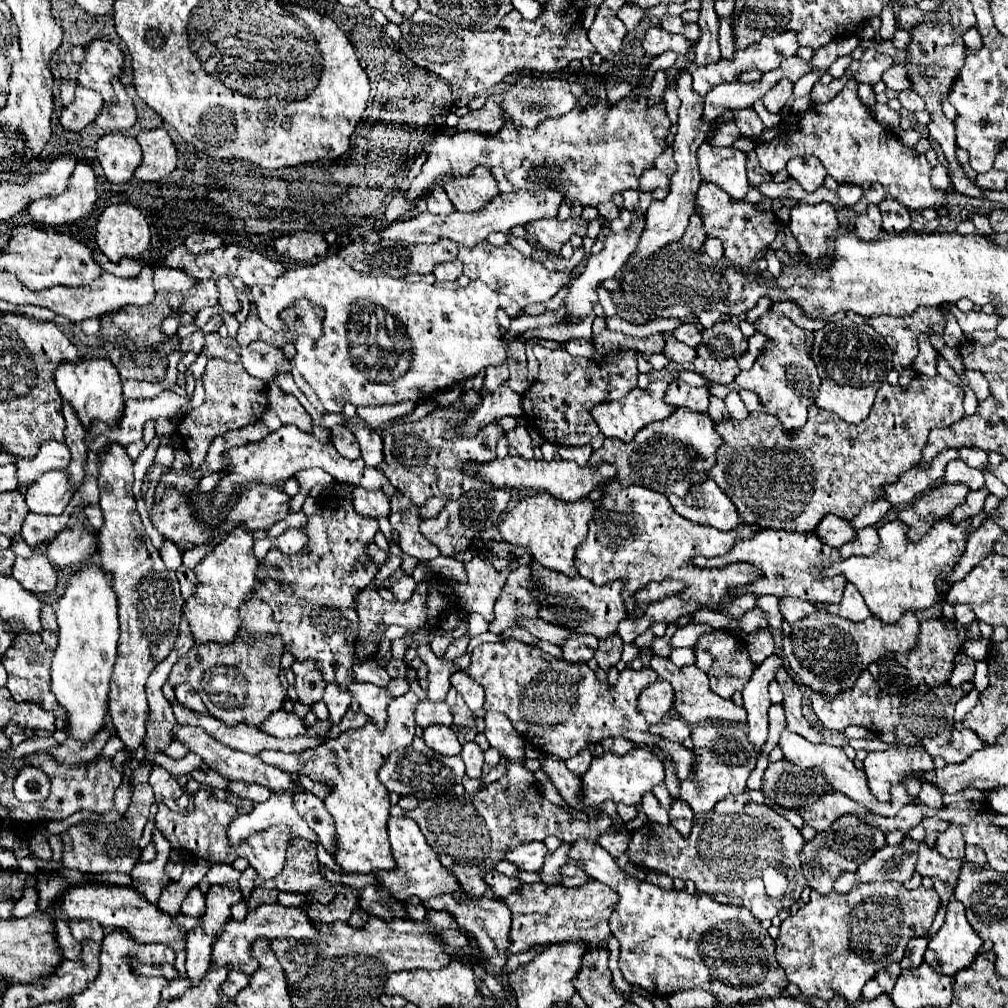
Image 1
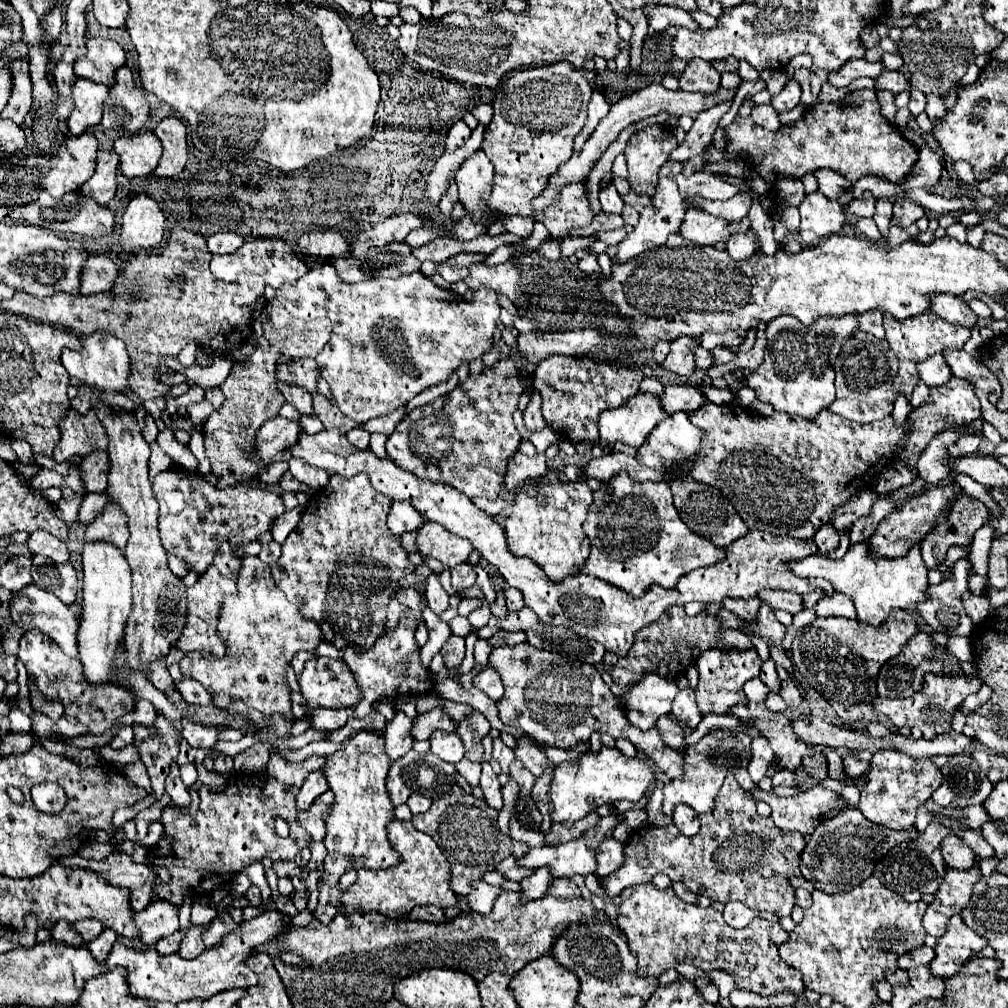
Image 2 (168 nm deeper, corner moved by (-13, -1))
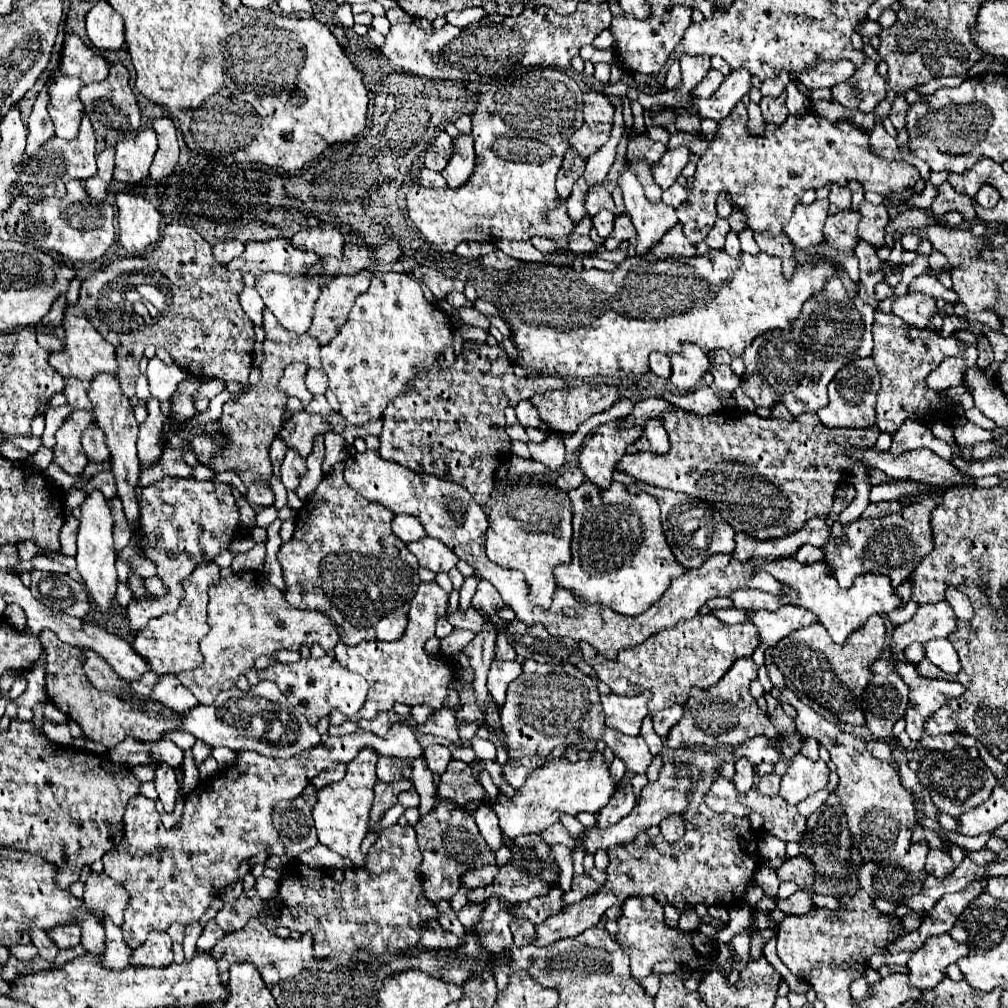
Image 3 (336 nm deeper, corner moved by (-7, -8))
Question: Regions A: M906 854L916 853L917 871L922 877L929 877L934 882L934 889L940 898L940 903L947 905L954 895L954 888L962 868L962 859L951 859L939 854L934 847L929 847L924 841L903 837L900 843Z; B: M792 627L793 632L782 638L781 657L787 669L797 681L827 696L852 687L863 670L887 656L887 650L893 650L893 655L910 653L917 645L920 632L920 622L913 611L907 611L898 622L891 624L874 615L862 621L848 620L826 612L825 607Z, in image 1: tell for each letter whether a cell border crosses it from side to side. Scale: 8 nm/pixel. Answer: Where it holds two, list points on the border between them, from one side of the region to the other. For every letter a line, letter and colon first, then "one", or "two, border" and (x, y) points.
A: one
B: one

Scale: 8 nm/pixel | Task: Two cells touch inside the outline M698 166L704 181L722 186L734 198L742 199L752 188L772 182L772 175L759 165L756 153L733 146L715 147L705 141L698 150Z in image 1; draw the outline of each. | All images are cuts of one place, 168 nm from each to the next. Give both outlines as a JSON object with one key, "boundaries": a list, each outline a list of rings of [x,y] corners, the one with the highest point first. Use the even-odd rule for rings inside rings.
{"boundaries":[[[[705,141],[698,150],[698,166],[704,181],[722,186],[734,198],[742,199],[750,190],[747,176],[748,152],[737,150],[733,146],[715,147]]],[[[754,151],[748,153],[746,167],[750,187],[757,189],[758,186],[761,186],[761,184],[772,182],[772,175],[769,175],[766,170],[761,168]]]]}

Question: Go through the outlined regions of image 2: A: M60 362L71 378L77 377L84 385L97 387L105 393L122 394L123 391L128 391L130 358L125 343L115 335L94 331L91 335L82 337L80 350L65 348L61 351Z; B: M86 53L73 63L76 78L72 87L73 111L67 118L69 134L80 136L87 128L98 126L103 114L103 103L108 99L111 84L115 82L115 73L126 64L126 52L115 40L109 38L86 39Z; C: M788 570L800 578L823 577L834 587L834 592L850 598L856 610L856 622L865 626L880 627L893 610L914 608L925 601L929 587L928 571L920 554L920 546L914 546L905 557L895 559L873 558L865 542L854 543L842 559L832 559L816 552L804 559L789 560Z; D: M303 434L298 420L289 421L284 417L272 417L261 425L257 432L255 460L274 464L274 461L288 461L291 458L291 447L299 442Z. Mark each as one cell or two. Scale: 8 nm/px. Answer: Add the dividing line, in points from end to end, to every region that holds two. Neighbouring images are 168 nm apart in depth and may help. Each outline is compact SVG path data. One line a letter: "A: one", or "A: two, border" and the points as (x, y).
A: one
B: two, border (77, 78), (88, 78), (94, 82), (106, 84), (109, 87)
C: one
D: one

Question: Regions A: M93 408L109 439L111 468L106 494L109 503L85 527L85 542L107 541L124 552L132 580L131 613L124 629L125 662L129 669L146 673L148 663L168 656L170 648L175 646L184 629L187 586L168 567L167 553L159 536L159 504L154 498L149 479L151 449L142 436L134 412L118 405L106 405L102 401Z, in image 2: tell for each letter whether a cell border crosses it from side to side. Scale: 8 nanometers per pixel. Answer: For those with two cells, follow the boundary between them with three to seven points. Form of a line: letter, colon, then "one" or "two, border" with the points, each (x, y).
A: two, border (109, 501), (117, 502), (123, 508), (127, 518), (129, 536), (123, 551)

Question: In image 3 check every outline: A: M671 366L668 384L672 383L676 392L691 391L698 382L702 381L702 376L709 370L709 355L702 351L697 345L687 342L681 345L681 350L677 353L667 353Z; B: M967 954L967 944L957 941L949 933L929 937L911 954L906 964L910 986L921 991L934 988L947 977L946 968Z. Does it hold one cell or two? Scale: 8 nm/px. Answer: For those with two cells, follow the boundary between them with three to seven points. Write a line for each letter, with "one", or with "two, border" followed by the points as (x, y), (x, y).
A: one
B: one

